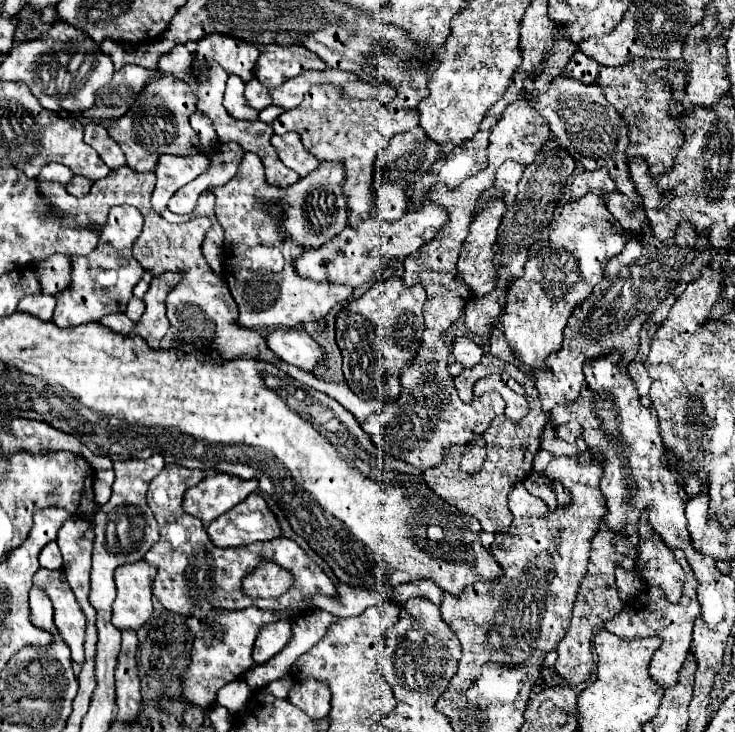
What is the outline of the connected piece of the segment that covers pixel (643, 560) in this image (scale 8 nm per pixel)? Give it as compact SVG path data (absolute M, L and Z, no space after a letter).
M639 520L639 536L641 536L641 548L639 548L639 578L647 586L661 586L667 592L667 598L671 602L677 602L681 596L681 582L683 582L683 570L673 558L673 552L665 548L661 536L649 528L649 520Z

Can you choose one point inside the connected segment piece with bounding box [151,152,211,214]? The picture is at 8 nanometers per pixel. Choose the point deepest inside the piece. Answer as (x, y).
(172, 172)

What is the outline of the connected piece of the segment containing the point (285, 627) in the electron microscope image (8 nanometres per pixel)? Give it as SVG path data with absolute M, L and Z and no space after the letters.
M279 620L265 624L254 643L253 660L257 664L264 664L273 658L277 652L285 648L285 644L291 640L291 622L289 620Z

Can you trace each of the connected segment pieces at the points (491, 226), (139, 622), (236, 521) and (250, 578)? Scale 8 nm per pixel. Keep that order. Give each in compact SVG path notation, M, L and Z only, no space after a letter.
M493 200L493 204L487 204L485 210L481 214L477 214L475 220L471 222L469 236L465 238L463 250L459 254L459 278L465 280L465 284L469 286L469 290L475 296L483 296L485 292L493 290L493 278L495 278L493 244L497 238L497 228L499 228L503 212L505 212L505 204L501 204L501 200Z
M145 560L123 564L115 572L117 598L113 602L113 626L123 630L139 630L151 616L151 586L155 568Z
M253 492L243 502L239 502L235 508L231 508L229 512L221 514L219 518L215 518L207 526L207 534L209 534L209 538L213 540L215 546L233 548L233 546L247 546L247 544L253 544L253 542L273 540L273 538L279 538L283 532L281 532L277 516L269 510L269 506L263 500L263 496L259 492Z
M261 558L253 572L243 578L243 594L251 598L279 598L293 588L293 574L273 560Z

